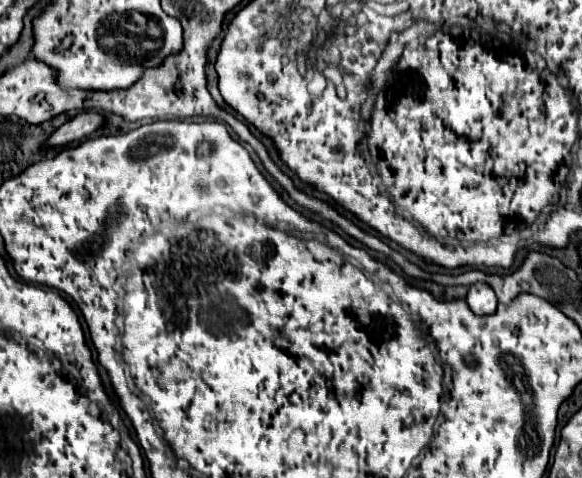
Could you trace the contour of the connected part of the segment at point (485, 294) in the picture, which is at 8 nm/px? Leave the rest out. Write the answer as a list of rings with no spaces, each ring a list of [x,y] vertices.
[[[477,282],[467,292],[467,304],[479,316],[493,314],[495,308],[497,308],[497,296],[495,296],[495,292],[493,292],[493,288],[489,284]]]

